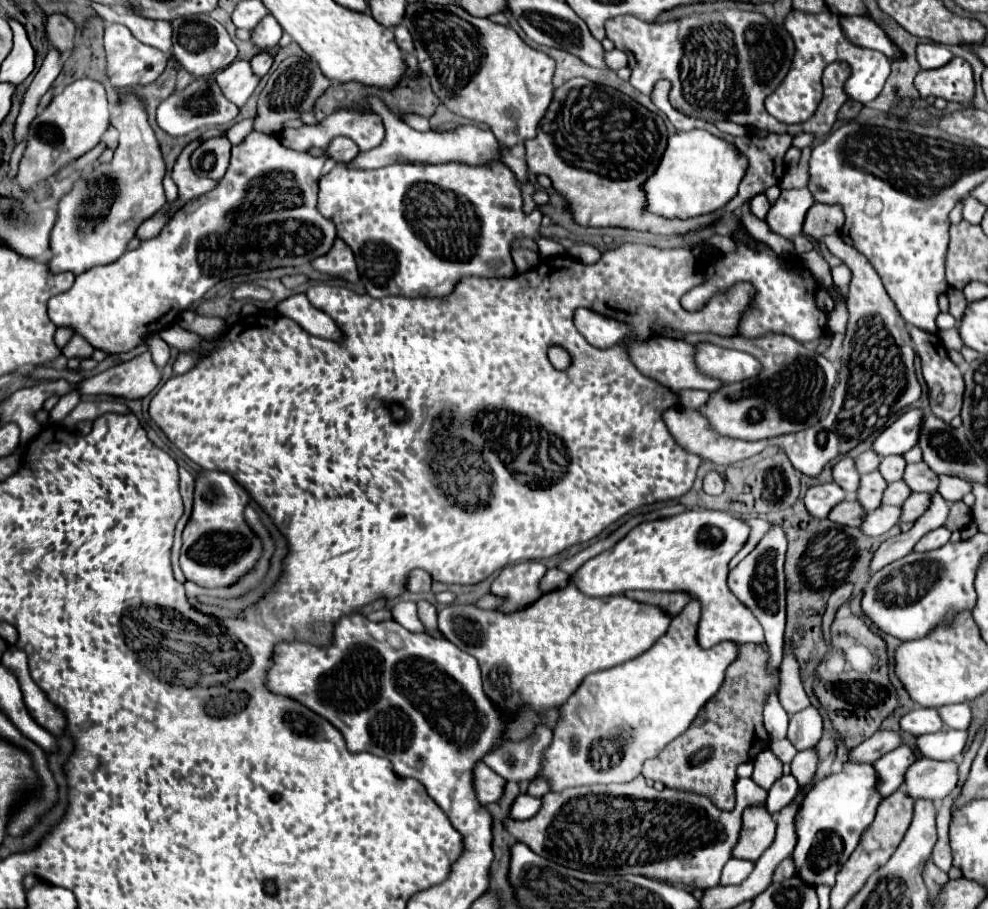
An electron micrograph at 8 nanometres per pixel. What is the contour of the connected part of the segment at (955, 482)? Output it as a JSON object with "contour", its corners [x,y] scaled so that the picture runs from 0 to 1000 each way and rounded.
{"contour":[[[950,523],[950,542],[954,545],[956,551],[971,551],[975,549],[975,545],[979,545],[983,540],[983,534],[979,529],[975,529],[973,525],[965,525],[965,523]]]}

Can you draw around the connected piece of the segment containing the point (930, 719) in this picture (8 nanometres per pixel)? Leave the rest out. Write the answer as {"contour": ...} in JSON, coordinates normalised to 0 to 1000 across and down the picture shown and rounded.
{"contour":[[[928,778],[912,789],[912,802],[930,811],[934,806],[946,806],[954,802],[954,795],[950,793],[950,784],[946,780]]]}

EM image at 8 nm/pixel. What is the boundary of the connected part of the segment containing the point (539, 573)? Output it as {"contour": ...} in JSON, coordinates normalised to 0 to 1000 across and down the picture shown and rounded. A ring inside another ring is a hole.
{"contour":[[[529,617],[525,622],[509,626],[497,644],[497,652],[513,657],[513,666],[505,670],[515,674],[515,672],[533,668],[541,659],[546,659],[548,657],[546,637],[550,635],[552,628],[554,624],[546,617]]]}

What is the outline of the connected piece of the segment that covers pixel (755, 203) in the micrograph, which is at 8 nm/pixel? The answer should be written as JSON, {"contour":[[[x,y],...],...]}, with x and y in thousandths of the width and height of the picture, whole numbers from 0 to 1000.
{"contour":[[[768,212],[766,217],[760,219],[760,232],[762,237],[766,237],[768,241],[772,241],[776,237],[776,230],[778,230],[778,219],[774,212]]]}

